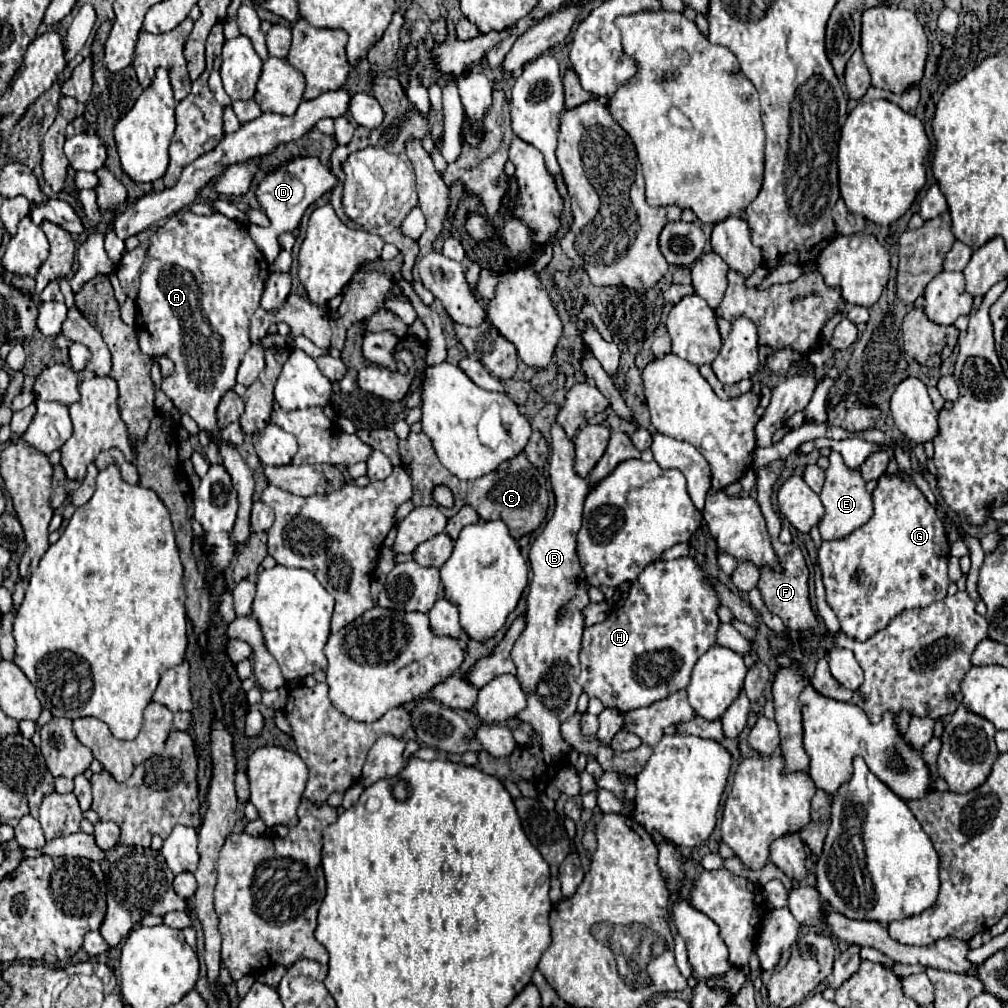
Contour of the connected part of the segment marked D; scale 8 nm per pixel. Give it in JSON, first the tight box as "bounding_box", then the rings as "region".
{"bounding_box":[257,158,337,234],"region":[[[295,158],[285,166],[277,168],[275,172],[271,172],[259,184],[257,200],[263,212],[267,214],[267,218],[271,220],[271,228],[277,234],[293,232],[299,226],[307,206],[313,204],[317,198],[321,198],[325,192],[329,192],[335,184],[337,184],[337,178],[331,174],[329,166],[323,166],[317,158]]]}

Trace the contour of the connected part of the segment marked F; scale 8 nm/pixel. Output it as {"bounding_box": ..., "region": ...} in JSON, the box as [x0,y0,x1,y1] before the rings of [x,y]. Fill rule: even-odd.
{"bounding_box":[757,544,817,632],"region":[[[779,544],[779,548],[775,548],[775,550],[777,550],[777,564],[781,566],[781,572],[773,572],[773,568],[763,568],[757,588],[763,596],[767,610],[777,614],[787,628],[807,632],[817,626],[817,620],[815,620],[815,614],[809,604],[809,592],[807,592],[809,570],[807,570],[805,558],[797,544]],[[779,554],[785,554],[785,558]]]}

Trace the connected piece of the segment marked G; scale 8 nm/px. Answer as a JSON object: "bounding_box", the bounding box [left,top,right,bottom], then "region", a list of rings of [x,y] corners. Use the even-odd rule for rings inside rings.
{"bounding_box":[819,472,949,642],"region":[[[899,472],[897,476],[881,476],[873,492],[873,518],[851,532],[843,540],[823,542],[819,548],[819,566],[823,572],[823,584],[827,590],[827,604],[835,612],[841,624],[841,632],[853,640],[865,642],[875,632],[883,630],[891,618],[903,610],[917,606],[929,606],[947,596],[947,560],[949,560],[949,540],[943,522],[937,518],[933,506],[913,484],[913,480]]]}

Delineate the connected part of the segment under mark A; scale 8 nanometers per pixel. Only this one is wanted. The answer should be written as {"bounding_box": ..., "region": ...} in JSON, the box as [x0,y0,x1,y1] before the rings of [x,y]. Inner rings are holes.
{"bounding_box":[135,210,269,552],"region":[[[179,210],[149,240],[147,258],[141,268],[141,288],[135,300],[135,306],[137,306],[135,328],[137,328],[141,352],[145,354],[165,352],[165,356],[173,360],[175,372],[163,380],[161,388],[181,412],[187,412],[197,422],[199,430],[207,432],[211,442],[219,448],[223,466],[233,480],[233,488],[239,498],[239,512],[237,512],[237,520],[231,536],[233,536],[233,544],[237,544],[237,552],[245,548],[251,536],[249,516],[251,516],[251,504],[253,504],[251,496],[253,496],[255,480],[243,456],[227,442],[221,442],[215,408],[223,398],[223,394],[235,386],[237,368],[245,352],[251,348],[251,342],[247,336],[249,318],[259,308],[259,300],[267,278],[269,278],[269,264],[265,256],[259,252],[259,248],[255,246],[255,242],[251,240],[245,224],[229,220],[219,212],[211,216],[195,216],[191,210]]]}

